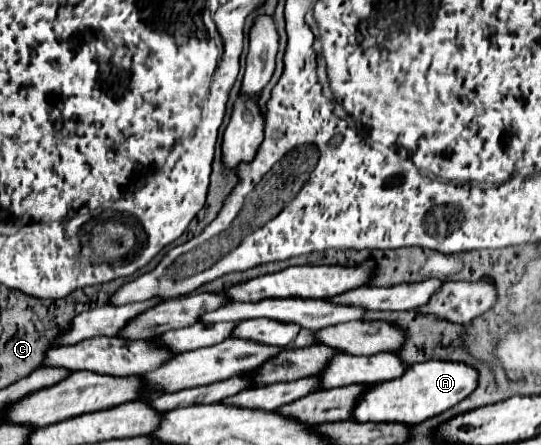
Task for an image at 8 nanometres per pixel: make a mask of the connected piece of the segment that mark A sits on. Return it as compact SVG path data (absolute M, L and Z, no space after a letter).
M423 361L411 365L403 377L393 381L383 381L377 385L369 385L371 389L357 401L353 411L355 421L375 421L375 423L407 423L417 425L425 419L431 419L465 397L469 397L479 385L479 371L461 361Z

